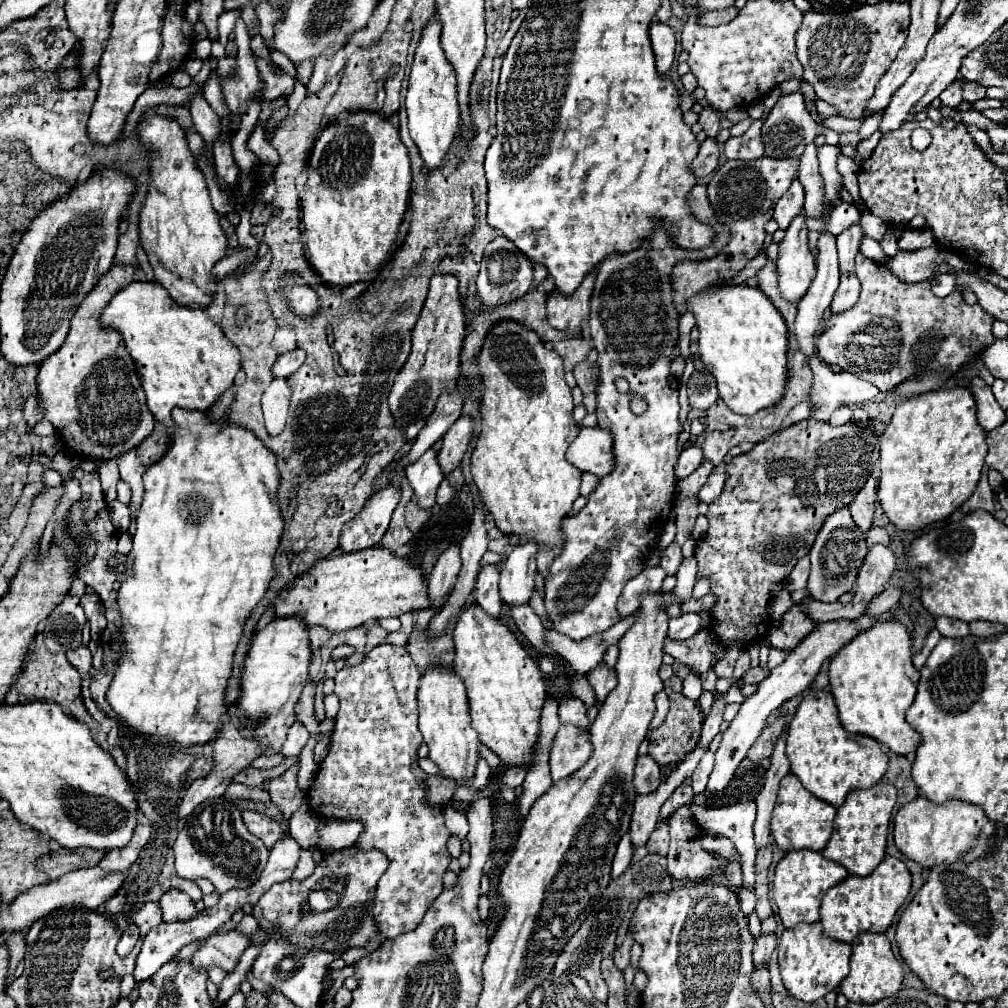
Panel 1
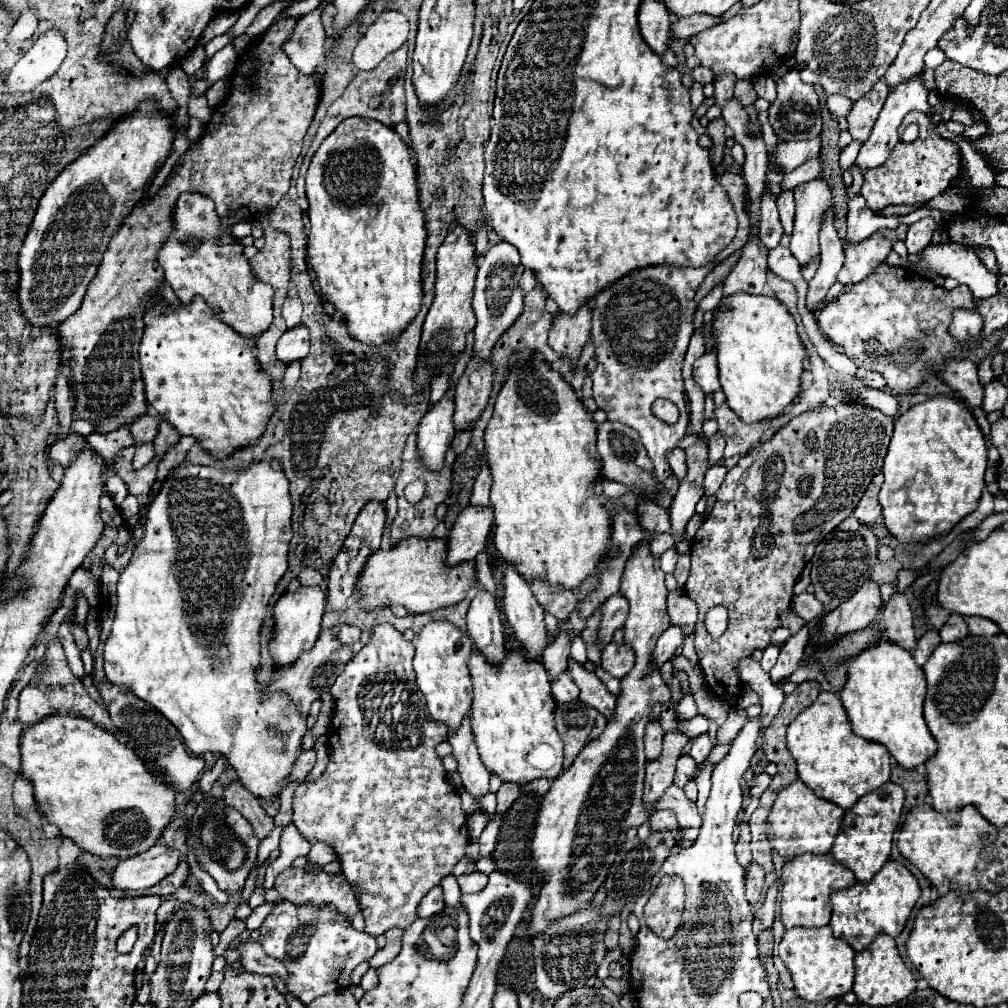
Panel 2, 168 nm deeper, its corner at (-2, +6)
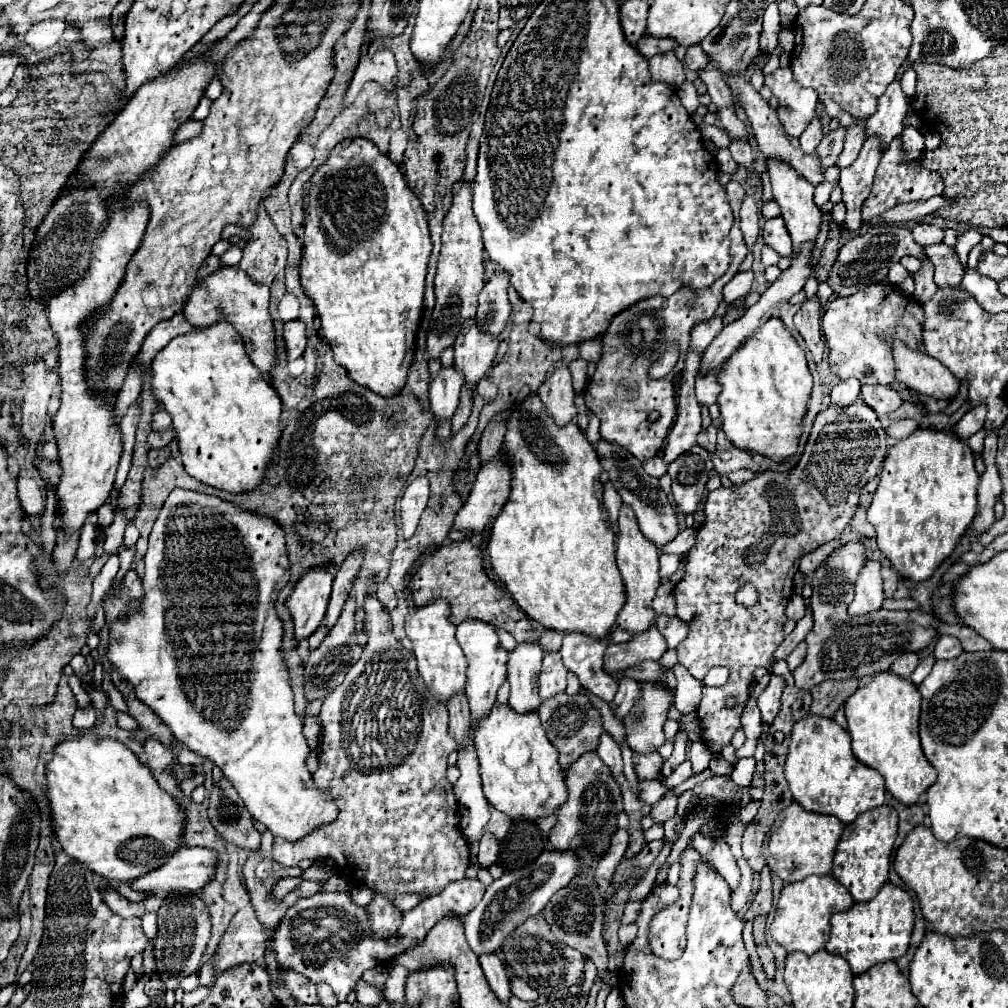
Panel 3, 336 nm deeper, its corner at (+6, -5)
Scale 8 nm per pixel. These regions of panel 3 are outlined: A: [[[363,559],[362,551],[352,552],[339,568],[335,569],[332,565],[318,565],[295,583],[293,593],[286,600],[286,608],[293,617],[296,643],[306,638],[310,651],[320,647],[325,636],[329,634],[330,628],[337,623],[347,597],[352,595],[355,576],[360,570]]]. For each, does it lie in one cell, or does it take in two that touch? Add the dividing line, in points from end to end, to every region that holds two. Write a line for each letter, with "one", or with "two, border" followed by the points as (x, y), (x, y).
A: two, border (336, 569), (324, 615), (320, 624), (306, 638)

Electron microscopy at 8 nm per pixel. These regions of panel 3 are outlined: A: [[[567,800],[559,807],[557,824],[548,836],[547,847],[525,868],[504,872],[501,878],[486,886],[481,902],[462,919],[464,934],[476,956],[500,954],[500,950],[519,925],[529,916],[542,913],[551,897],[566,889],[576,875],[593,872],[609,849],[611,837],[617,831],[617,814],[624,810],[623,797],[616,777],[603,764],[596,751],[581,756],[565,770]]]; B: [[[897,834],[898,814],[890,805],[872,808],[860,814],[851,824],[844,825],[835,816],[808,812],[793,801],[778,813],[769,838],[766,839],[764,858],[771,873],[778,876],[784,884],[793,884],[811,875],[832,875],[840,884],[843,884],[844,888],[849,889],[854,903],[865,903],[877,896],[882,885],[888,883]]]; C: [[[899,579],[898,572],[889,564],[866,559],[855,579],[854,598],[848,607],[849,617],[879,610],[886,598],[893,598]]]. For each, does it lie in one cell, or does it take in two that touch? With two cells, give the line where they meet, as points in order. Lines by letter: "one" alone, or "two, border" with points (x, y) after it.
A: two, border (550, 847), (556, 850), (573, 850), (579, 862), (577, 874)
B: two, border (845, 825), (834, 852), (831, 868), (832, 874)
C: two, border (884, 563), (881, 566), (880, 572), (885, 598)

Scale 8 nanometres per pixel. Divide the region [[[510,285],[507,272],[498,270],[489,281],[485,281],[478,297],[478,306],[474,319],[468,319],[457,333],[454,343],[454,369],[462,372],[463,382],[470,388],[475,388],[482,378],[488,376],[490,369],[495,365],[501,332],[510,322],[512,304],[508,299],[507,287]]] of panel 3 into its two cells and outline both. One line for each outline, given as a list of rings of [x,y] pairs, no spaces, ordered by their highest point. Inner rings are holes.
[[[498,270],[489,281],[485,281],[485,285],[483,285],[483,289],[481,289],[478,297],[478,306],[474,319],[477,321],[478,328],[486,331],[486,333],[493,336],[494,339],[500,337],[506,324],[510,322],[512,304],[510,304],[508,299],[507,287],[509,285],[509,275],[507,275],[507,272]]]
[[[468,319],[457,333],[454,343],[454,369],[462,372],[463,382],[470,388],[475,388],[482,378],[488,376],[490,369],[495,365],[494,358],[497,355],[499,339],[494,339],[486,331],[482,331],[477,326],[476,319]]]

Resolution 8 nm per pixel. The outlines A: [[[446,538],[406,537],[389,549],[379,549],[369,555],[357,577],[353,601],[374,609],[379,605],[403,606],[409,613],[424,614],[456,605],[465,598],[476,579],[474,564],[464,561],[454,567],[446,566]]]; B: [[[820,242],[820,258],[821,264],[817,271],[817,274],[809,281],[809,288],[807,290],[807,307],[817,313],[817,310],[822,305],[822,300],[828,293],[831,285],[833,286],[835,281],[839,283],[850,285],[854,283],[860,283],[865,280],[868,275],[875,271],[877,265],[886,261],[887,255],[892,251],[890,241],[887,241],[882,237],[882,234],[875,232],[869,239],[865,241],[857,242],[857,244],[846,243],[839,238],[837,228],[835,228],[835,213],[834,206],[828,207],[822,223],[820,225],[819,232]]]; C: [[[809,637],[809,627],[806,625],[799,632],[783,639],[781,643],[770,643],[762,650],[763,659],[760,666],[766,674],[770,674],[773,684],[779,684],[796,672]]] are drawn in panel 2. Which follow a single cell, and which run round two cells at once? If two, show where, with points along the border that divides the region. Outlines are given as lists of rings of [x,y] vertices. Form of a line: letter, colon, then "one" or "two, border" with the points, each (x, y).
A: one
B: two, border (844, 244), (843, 262), (835, 277), (836, 280)
C: two, border (780, 643), (779, 652), (774, 665), (770, 669), (770, 673)

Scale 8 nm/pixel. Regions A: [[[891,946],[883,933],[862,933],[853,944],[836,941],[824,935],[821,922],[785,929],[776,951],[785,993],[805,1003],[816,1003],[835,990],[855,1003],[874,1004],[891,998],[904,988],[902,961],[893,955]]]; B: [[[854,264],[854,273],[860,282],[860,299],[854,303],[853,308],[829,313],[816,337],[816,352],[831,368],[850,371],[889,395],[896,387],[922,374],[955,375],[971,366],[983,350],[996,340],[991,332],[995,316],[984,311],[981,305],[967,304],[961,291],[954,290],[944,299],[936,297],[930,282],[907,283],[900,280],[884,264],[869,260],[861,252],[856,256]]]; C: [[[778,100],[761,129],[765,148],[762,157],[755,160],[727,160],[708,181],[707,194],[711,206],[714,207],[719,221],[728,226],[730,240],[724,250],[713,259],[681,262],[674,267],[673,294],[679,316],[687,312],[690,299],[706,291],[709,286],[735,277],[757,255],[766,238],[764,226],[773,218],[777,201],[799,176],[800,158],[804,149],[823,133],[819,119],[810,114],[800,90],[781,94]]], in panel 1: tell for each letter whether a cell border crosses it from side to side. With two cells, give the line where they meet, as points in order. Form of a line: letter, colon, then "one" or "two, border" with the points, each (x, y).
A: two, border (851, 944), (848, 973), (840, 982), (837, 990)
B: one
C: two, border (764, 155), (776, 158), (784, 158), (786, 156), (797, 156), (799, 158)

